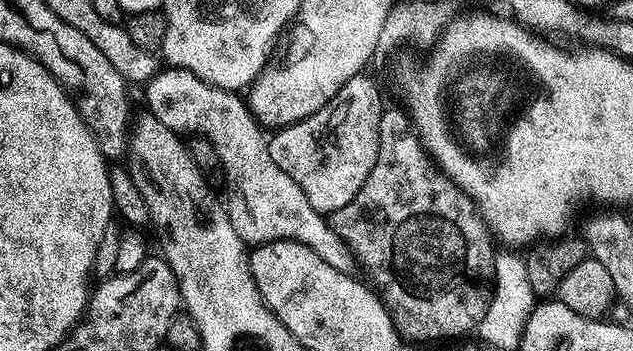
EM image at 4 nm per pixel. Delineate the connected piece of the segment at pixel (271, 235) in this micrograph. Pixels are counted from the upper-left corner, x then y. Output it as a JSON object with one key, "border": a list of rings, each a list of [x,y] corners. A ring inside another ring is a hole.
{"border":[[[174,68],[160,69],[146,83],[145,90],[146,109],[154,118],[161,120],[165,128],[180,136],[207,138],[213,144],[224,166],[227,215],[233,224],[233,232],[237,232],[248,247],[277,240],[300,242],[309,248],[309,252],[317,252],[329,268],[337,268],[337,272],[351,274],[356,269],[355,257],[333,232],[328,219],[318,214],[309,200],[305,200],[305,192],[297,188],[297,183],[273,164],[273,156],[269,156],[267,147],[268,135],[251,115],[250,105],[244,99],[242,102],[238,93],[217,88],[188,70]]]}

